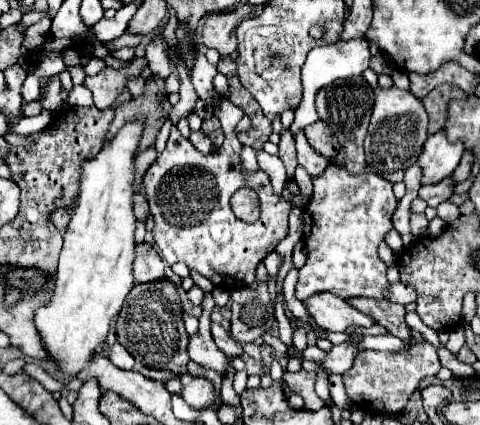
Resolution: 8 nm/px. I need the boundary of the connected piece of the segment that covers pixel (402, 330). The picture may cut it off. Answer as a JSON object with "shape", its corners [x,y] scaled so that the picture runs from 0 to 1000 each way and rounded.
{"shape":[[[729,701],[725,715],[733,715],[742,729],[767,739],[779,748],[783,762],[813,776],[813,786],[829,791],[833,800],[854,800],[858,776],[842,758],[842,720],[800,706],[767,706],[767,701]]]}

